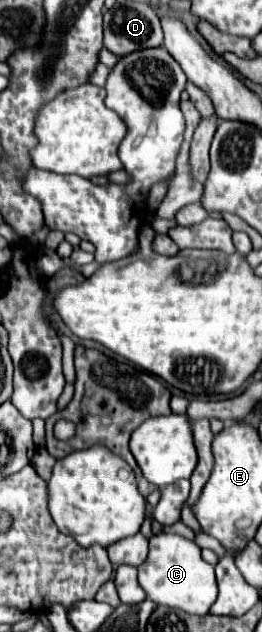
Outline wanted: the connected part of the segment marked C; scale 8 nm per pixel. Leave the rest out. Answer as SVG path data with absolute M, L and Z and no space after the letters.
M161 533L149 539L149 555L139 565L139 585L153 603L191 615L207 615L217 599L213 565L201 559L201 549L193 541L175 533Z

